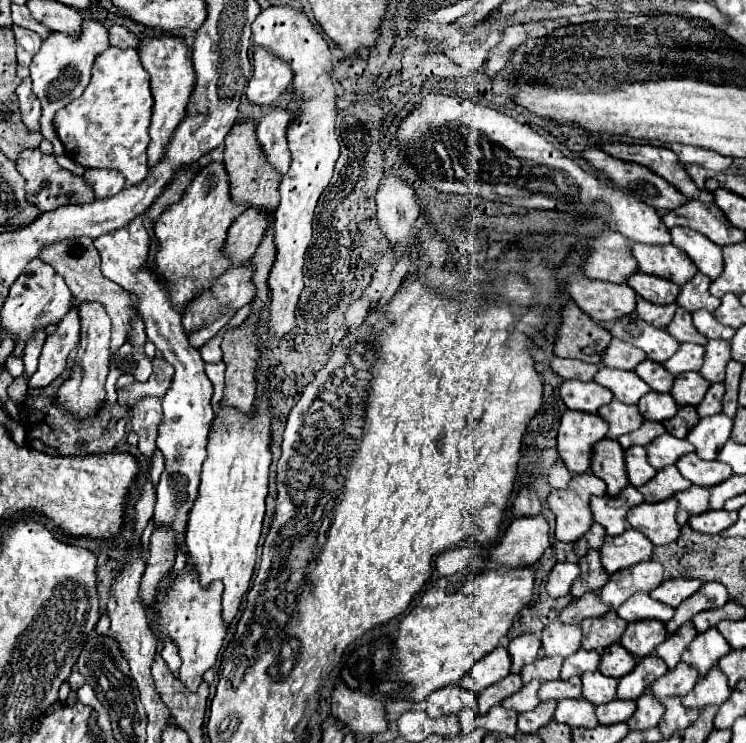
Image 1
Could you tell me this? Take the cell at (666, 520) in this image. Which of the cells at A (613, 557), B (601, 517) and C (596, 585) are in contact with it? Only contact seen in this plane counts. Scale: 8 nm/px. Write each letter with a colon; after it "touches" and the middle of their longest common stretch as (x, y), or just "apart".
A: touches (642, 534)
B: touches (630, 511)
C: apart

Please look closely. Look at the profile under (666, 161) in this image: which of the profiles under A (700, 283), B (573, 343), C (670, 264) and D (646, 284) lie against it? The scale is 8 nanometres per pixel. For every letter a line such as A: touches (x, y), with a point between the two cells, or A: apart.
A: apart
B: apart
C: apart
D: apart

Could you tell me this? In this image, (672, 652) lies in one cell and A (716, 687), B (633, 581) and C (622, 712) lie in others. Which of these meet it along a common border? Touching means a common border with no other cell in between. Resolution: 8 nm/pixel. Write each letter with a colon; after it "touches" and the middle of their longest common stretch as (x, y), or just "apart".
A: apart
B: apart
C: apart

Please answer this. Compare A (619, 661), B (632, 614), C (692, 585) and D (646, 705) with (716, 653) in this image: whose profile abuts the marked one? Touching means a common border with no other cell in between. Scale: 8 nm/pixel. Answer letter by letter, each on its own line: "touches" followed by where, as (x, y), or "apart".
A: apart
B: apart
C: apart
D: apart

